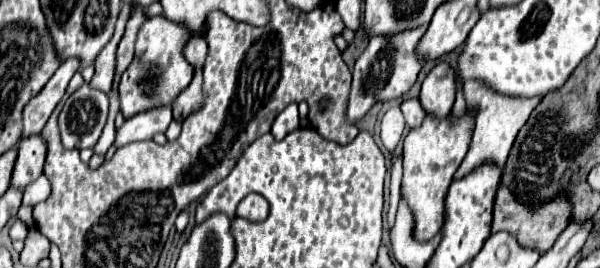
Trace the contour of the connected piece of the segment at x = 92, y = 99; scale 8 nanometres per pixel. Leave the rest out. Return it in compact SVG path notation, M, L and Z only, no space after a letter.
M82 85L66 99L58 115L62 145L66 149L94 147L102 133L106 117L108 95L92 89L90 85Z

